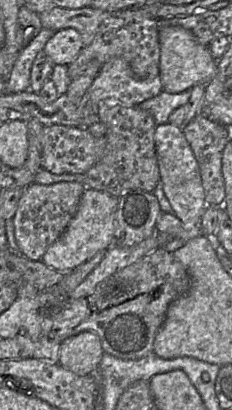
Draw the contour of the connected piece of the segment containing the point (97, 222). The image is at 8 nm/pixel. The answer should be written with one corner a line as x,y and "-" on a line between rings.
86,188
80,198
77,212
64,233
48,247
41,261
48,267
67,273
77,268
96,253
112,246
118,197

